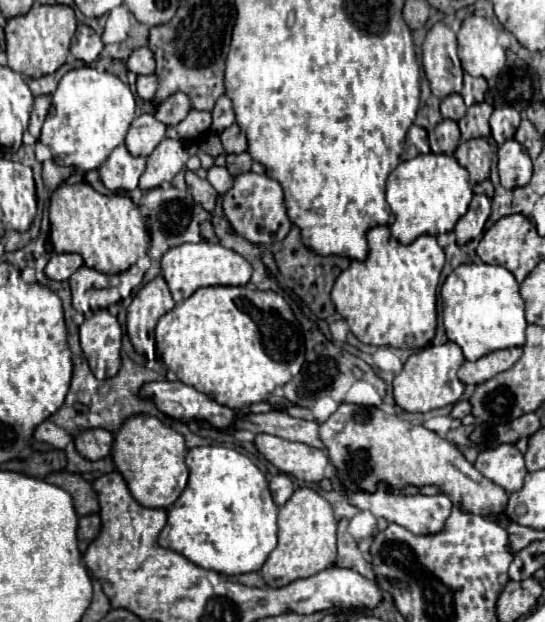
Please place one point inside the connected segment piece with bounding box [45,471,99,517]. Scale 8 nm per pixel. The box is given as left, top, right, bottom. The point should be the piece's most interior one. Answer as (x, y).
(84, 499)

